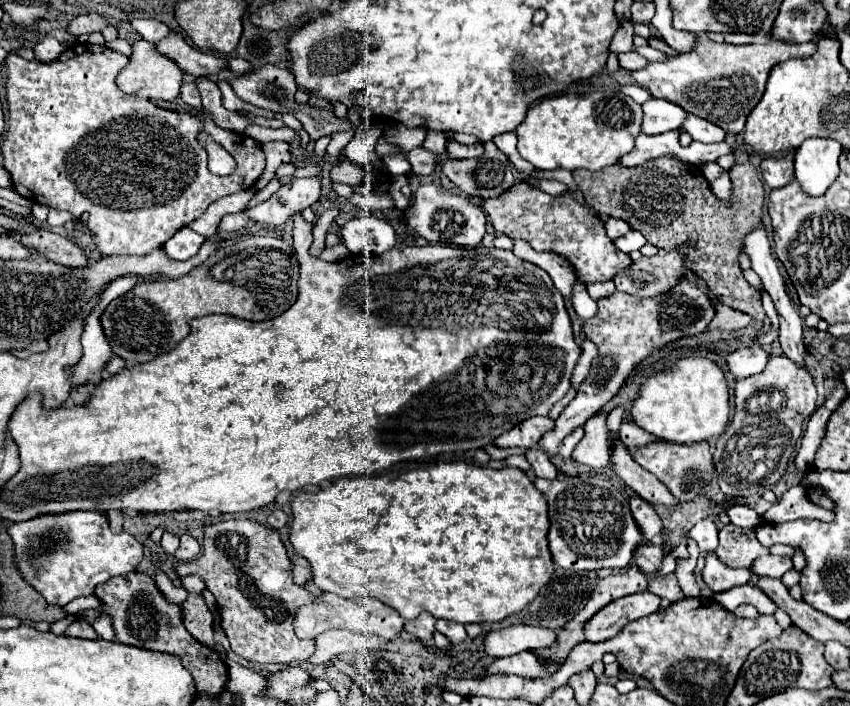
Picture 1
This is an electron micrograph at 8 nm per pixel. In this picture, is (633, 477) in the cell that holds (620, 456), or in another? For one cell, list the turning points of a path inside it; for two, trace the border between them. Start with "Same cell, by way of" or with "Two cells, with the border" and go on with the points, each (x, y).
Same cell, by way of (621, 468)

